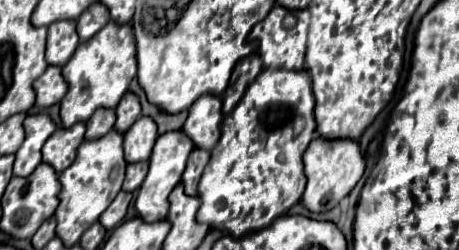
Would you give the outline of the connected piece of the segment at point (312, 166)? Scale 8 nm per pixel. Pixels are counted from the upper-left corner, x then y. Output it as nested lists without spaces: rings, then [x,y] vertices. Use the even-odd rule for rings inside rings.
[[[317,137],[309,143],[303,155],[303,163],[305,163],[305,175],[307,175],[307,189],[301,201],[309,211],[315,211],[315,213],[333,209],[357,185],[357,181],[363,177],[363,171],[365,171],[365,159],[361,155],[361,149],[357,141],[351,141],[351,139]]]

